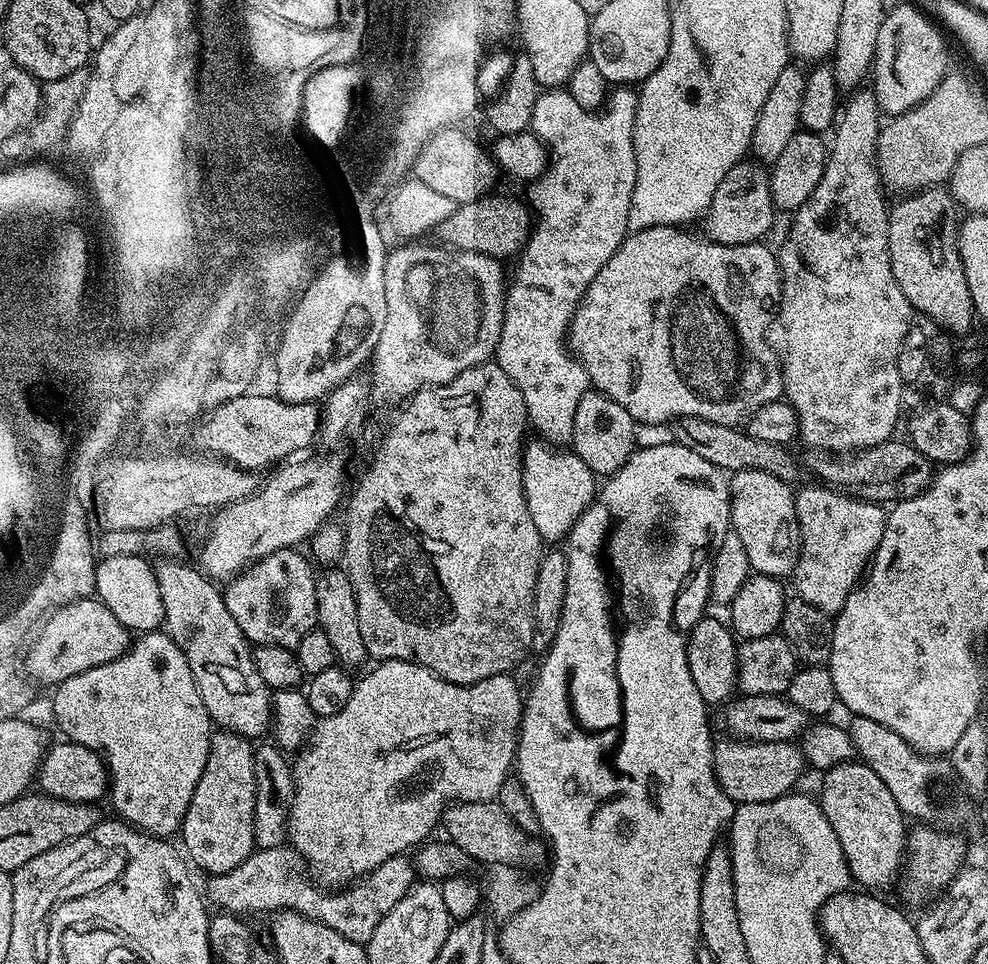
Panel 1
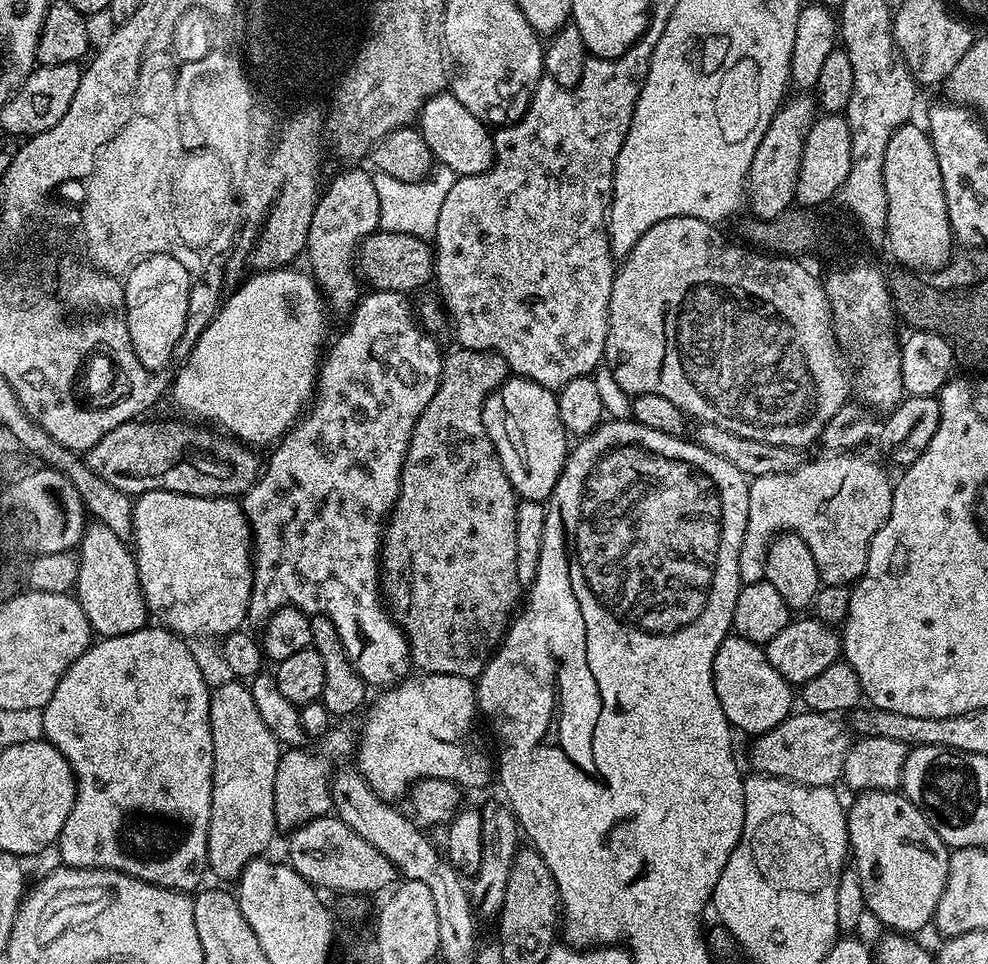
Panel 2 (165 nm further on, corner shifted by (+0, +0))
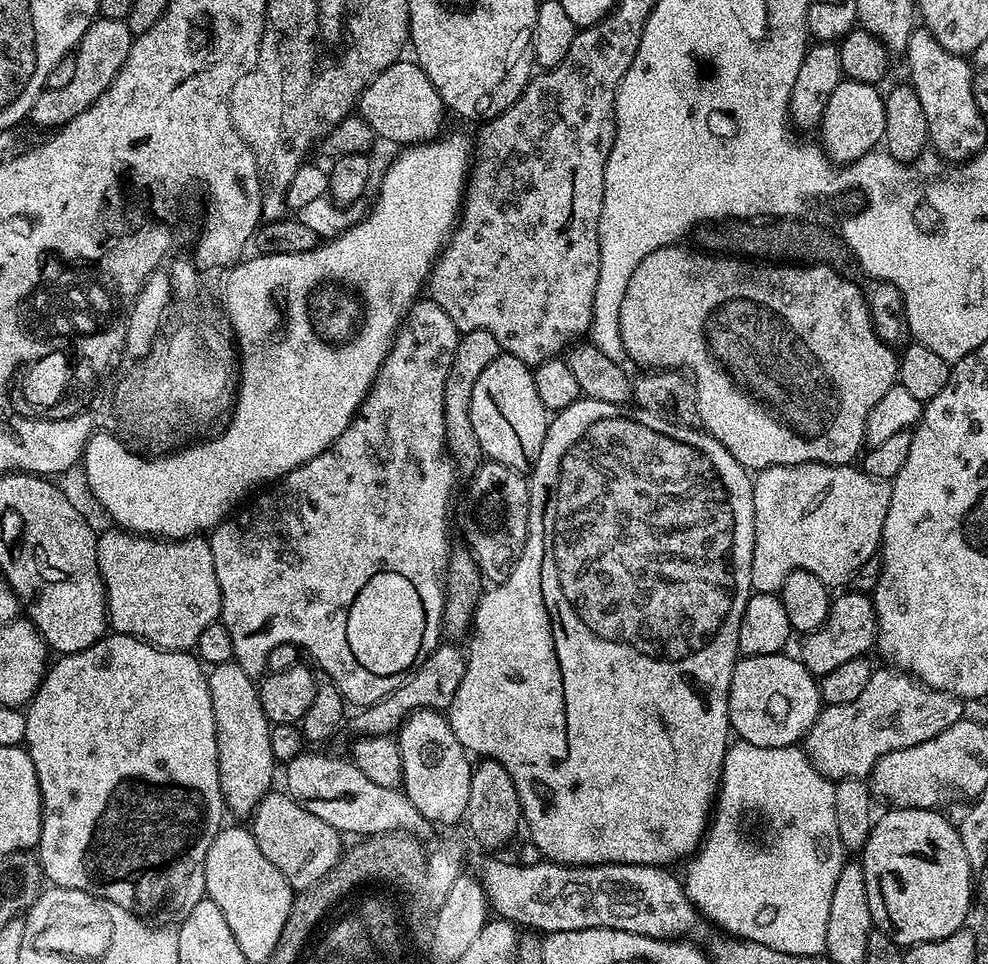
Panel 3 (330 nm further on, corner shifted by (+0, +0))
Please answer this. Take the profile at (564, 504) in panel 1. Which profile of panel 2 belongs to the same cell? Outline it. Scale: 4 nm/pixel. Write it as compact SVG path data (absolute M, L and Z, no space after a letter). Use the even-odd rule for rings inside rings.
M513 375L490 393L482 410L482 422L494 442L502 470L510 478L520 500L547 501L568 461L570 434L558 414L557 393L533 380Z

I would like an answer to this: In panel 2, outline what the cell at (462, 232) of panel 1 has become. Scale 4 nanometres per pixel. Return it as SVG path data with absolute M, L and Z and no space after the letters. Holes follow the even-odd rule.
M372 232L357 245L355 265L359 277L375 291L411 293L410 290L422 287L434 274L434 252L425 239L410 232Z

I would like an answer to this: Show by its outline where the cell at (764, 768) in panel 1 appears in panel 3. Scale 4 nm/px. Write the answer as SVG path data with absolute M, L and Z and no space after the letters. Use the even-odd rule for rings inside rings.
M883 667L873 671L870 686L866 686L854 702L821 707L814 726L804 735L804 751L827 780L867 777L878 758L890 754L890 750L918 746L918 742L926 742L926 738L942 734L946 726L954 726L954 722L965 719L966 704L960 697L934 690L899 668Z

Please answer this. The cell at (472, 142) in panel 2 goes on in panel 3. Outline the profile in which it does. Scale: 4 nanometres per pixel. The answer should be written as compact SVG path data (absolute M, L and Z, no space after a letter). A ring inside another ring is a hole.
M401 58L382 70L382 74L378 74L366 86L360 95L358 114L372 127L379 139L381 136L384 140L393 140L399 146L411 146L441 135L445 127L446 109L438 90L434 90L430 78L426 78L420 65L411 59Z

